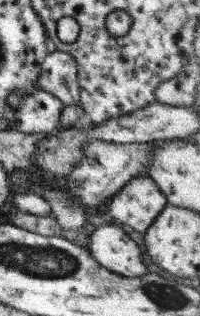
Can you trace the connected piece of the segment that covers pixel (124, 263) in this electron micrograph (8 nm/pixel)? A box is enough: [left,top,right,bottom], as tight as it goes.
[87,223,148,278]

